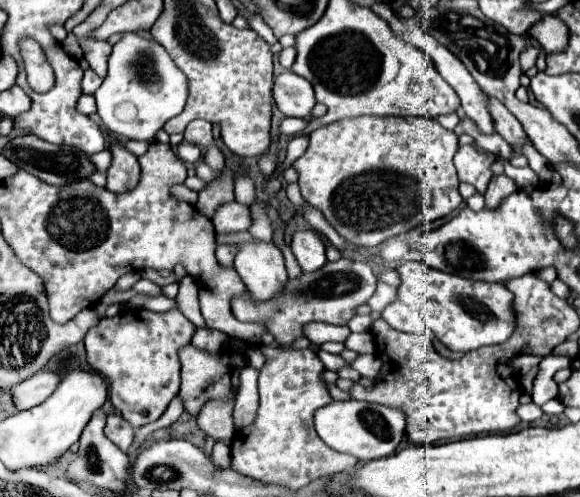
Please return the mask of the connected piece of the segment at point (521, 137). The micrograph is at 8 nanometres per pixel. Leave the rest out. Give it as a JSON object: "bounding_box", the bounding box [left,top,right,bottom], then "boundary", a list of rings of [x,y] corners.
{"bounding_box":[490,98,528,152],"boundary":[[[496,98],[490,100],[490,112],[492,112],[492,118],[494,118],[496,132],[510,144],[510,148],[514,148],[518,152],[518,148],[522,148],[528,140],[520,120],[514,118],[510,114],[510,110],[506,110],[504,104],[500,104]]]}

